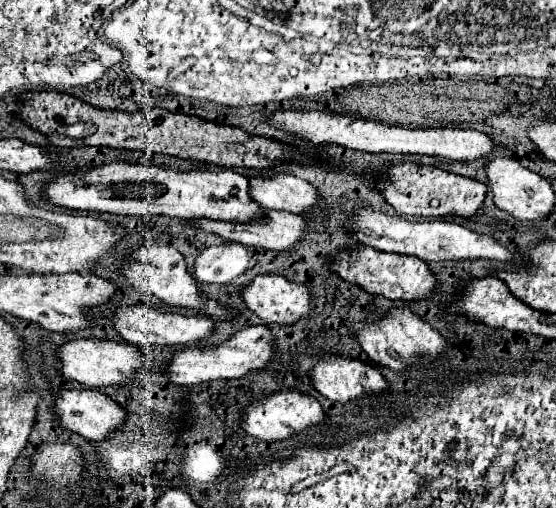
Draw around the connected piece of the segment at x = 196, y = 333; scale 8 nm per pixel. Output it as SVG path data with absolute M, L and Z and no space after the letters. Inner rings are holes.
M121 305L111 315L113 329L131 345L193 345L199 339L207 339L213 329L213 321L205 317L185 317L151 305Z

